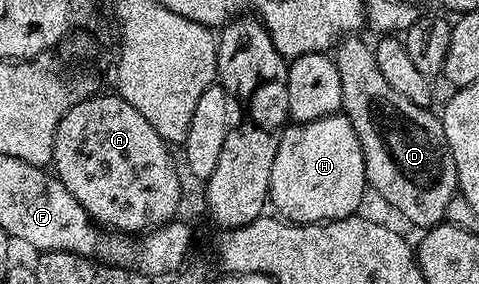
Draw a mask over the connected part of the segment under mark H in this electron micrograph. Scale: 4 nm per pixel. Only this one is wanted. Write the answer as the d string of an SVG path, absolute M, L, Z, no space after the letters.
M338 112L330 114L327 118L317 118L314 122L298 122L289 124L286 130L280 131L281 139L279 140L279 152L275 152L275 164L271 164L271 184L269 185L269 202L271 203L278 215L286 223L289 224L324 224L326 222L334 222L337 218L352 218L358 213L357 210L361 206L361 201L365 198L365 190L367 194L367 183L365 181L365 161L363 160L363 152L359 144L359 138L355 136L355 128L351 128L348 118L344 113Z

